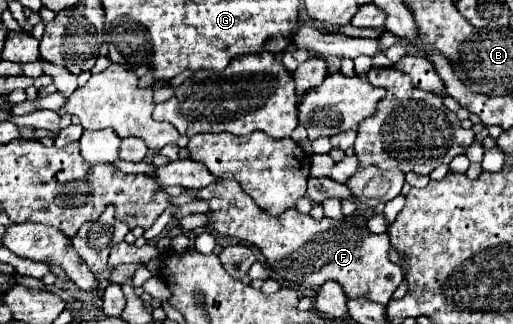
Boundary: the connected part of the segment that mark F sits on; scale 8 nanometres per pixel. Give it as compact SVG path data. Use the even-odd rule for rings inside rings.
M218 180L214 186L202 188L198 198L210 202L210 212L214 214L212 226L220 234L258 246L278 280L310 284L316 288L326 280L336 280L342 284L348 298L366 298L380 304L388 304L392 292L402 282L402 268L388 258L388 234L368 232L364 216L352 214L340 220L322 218L316 222L312 216L300 214L294 208L274 218L272 214L266 214L266 210L254 206L254 200L234 180Z

